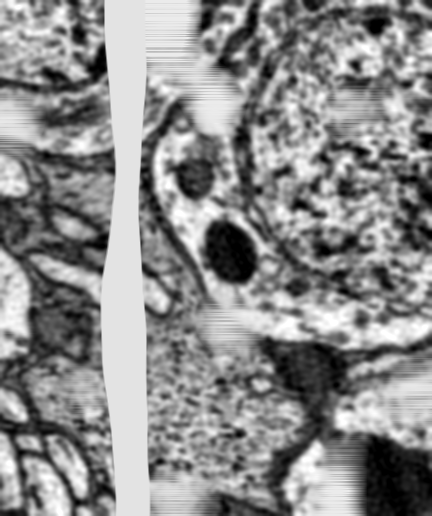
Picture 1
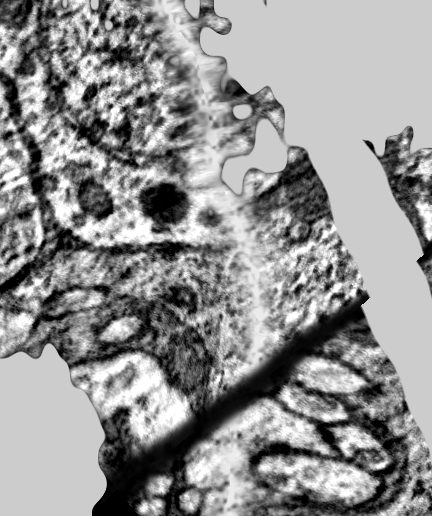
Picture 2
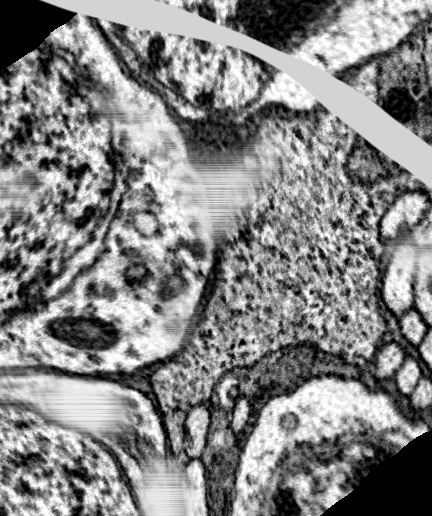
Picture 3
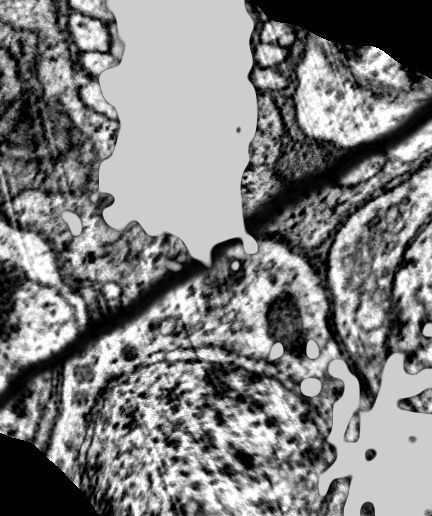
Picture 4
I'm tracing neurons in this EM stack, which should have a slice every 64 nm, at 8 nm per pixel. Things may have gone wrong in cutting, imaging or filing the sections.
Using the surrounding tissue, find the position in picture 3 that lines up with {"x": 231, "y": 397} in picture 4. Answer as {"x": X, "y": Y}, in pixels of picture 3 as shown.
{"x": 20, "y": 249}

